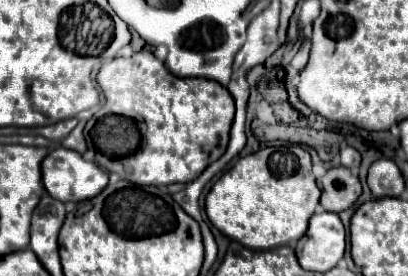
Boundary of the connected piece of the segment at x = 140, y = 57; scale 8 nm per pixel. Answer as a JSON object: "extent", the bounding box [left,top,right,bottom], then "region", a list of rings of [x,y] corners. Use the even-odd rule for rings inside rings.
{"extent":[93,51,235,185],"region":[[[149,51],[133,53],[129,59],[115,57],[113,61],[105,63],[97,73],[97,83],[105,93],[105,111],[101,115],[93,115],[93,119],[101,119],[105,115],[125,115],[129,119],[135,119],[139,125],[137,115],[145,121],[145,133],[143,143],[137,145],[137,151],[129,151],[129,155],[105,155],[105,159],[93,159],[97,165],[101,165],[107,171],[115,171],[121,177],[125,177],[131,183],[137,185],[169,185],[169,183],[189,183],[197,179],[207,165],[217,161],[229,143],[229,131],[235,119],[235,99],[217,81],[211,79],[191,79],[191,77],[175,77],[167,71],[167,67]]]}

